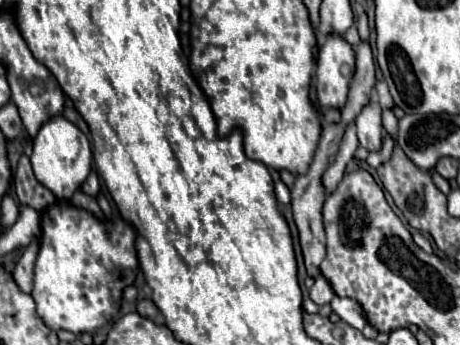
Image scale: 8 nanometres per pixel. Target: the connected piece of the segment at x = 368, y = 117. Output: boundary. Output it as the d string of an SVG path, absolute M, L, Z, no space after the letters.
M378 101L368 103L356 117L356 129L360 145L368 151L378 151L382 147L382 107Z

